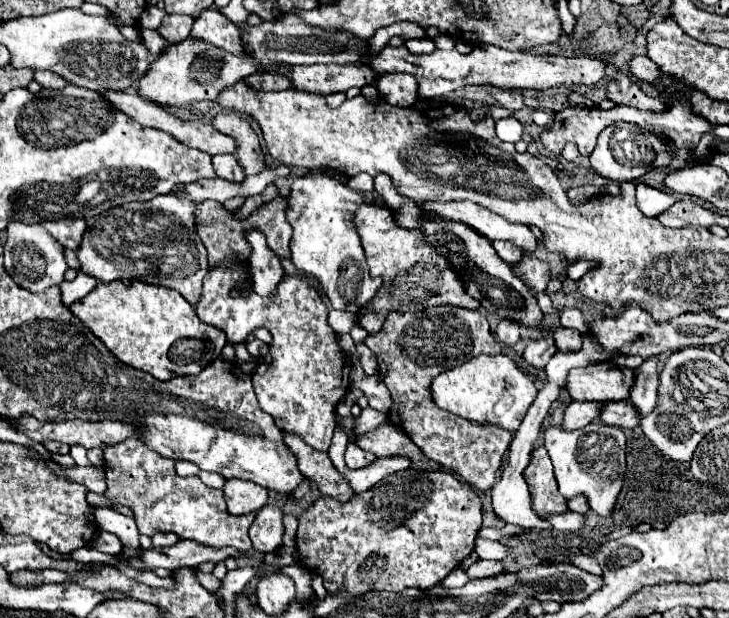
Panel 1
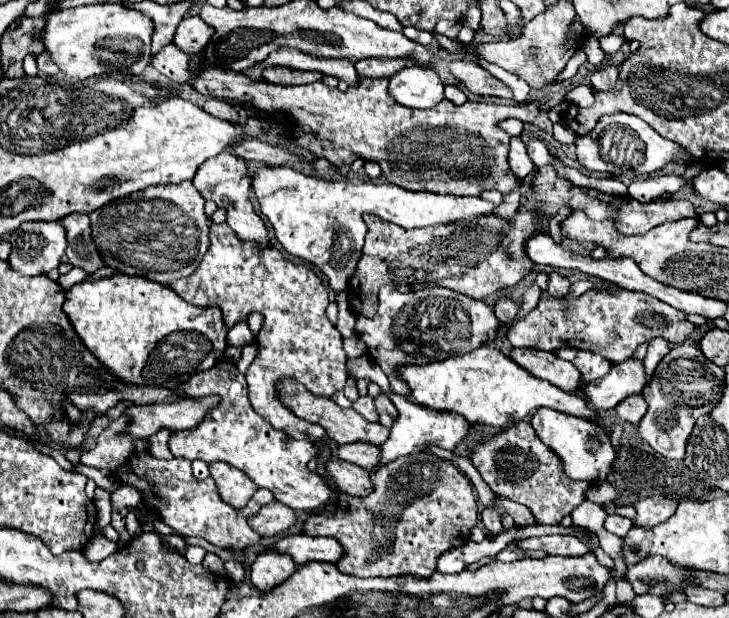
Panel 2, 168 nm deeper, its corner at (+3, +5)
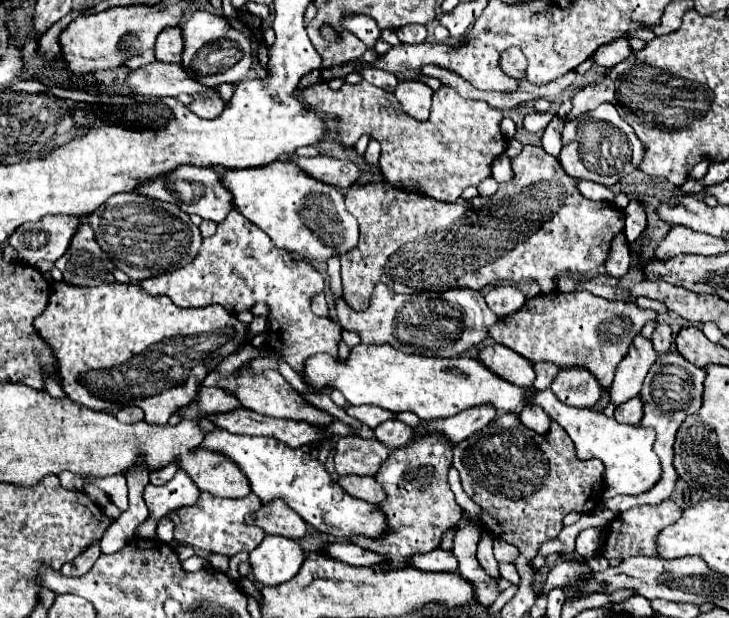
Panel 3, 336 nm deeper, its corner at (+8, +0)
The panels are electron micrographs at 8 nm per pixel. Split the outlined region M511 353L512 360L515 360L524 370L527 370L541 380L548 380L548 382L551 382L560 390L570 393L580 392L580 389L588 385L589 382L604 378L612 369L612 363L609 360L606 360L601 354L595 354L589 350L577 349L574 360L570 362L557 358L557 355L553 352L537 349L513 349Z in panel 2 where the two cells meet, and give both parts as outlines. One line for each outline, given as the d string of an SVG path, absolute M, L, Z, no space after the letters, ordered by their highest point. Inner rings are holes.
M513 349L512 360L524 370L541 380L548 380L564 392L580 392L583 384L582 373L567 360L557 358L553 352L537 349Z
M577 349L576 356L571 362L582 373L582 388L589 382L604 378L612 369L612 363L609 360L606 360L601 354L595 354L589 350Z

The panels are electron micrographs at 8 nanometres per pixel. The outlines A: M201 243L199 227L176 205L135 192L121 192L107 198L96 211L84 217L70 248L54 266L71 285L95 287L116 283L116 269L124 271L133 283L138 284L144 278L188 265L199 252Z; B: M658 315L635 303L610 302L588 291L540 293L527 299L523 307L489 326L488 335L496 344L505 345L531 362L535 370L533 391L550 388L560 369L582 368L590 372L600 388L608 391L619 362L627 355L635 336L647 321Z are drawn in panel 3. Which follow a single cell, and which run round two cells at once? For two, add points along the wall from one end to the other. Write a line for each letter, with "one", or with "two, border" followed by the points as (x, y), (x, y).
A: two, border (84, 219), (94, 232), (96, 242), (116, 268)
B: two, border (532, 364), (535, 361), (546, 361), (560, 368)

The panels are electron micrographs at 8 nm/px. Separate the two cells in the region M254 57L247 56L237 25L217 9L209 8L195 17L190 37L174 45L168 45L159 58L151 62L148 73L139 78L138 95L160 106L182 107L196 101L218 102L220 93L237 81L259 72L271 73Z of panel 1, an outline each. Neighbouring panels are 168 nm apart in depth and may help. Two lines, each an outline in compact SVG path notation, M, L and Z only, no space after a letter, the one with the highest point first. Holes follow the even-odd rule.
M209 8L195 17L190 37L225 49L225 51L242 59L256 62L254 57L244 53L241 33L237 25L234 25L217 9Z
M188 37L177 44L168 45L159 58L152 60L148 73L139 78L136 88L138 95L155 104L182 107L196 101L218 102L225 88L250 75L271 71L271 68L261 66L258 62L242 59L208 42Z

